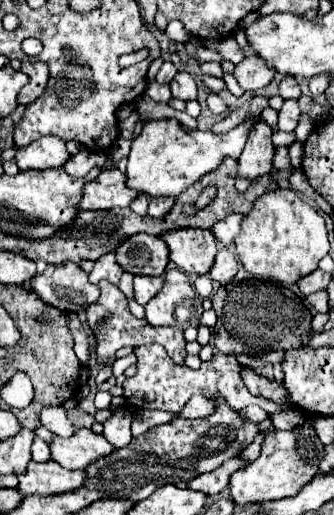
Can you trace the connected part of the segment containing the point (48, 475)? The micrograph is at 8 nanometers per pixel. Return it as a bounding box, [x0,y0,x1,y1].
[18,460,86,496]

